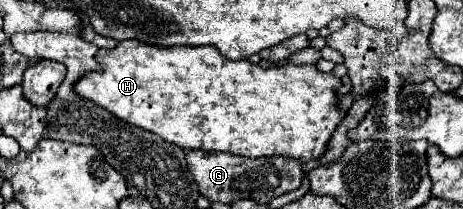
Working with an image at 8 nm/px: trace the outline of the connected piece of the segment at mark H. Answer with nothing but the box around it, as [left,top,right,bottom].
[74,39,344,163]

